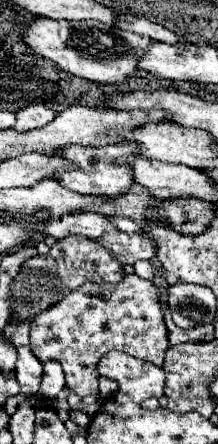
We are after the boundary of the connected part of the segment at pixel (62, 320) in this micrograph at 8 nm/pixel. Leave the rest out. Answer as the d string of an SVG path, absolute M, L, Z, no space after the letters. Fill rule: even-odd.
M126 275L116 285L84 283L32 321L30 347L42 363L58 359L68 387L80 397L98 393L96 367L100 357L112 349L162 367L168 349L168 331L162 317L160 289L138 275Z

